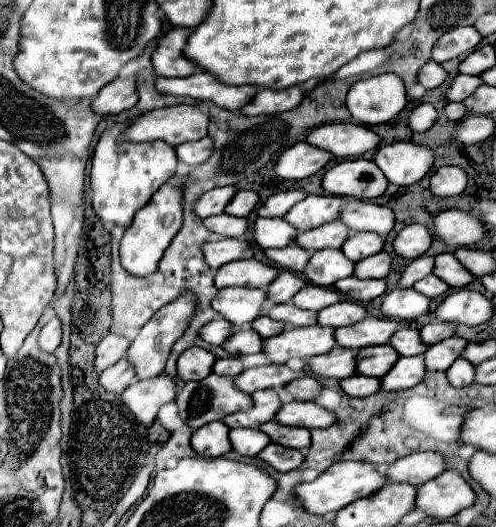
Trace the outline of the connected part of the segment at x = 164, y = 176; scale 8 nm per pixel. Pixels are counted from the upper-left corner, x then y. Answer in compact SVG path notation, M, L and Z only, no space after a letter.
M116 122L112 128L106 128L96 144L92 156L92 170L90 170L90 192L92 192L92 206L98 218L110 226L120 224L128 226L134 214L146 206L150 194L156 192L174 172L176 172L176 150L164 140L156 142L118 142L124 128L130 122Z

